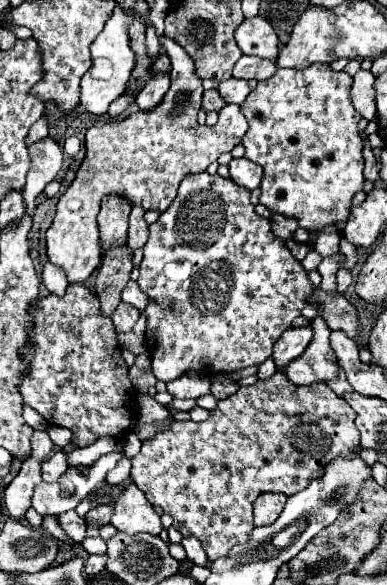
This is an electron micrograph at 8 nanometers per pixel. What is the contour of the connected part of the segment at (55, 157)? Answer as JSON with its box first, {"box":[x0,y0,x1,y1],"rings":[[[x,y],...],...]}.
{"box":[23,139,63,217],"rings":[[[43,139],[35,145],[29,147],[31,153],[31,169],[27,173],[27,185],[23,189],[23,201],[25,201],[25,211],[33,217],[35,213],[35,199],[37,195],[45,189],[49,181],[55,179],[63,165],[63,151],[61,145],[53,139]]]}

